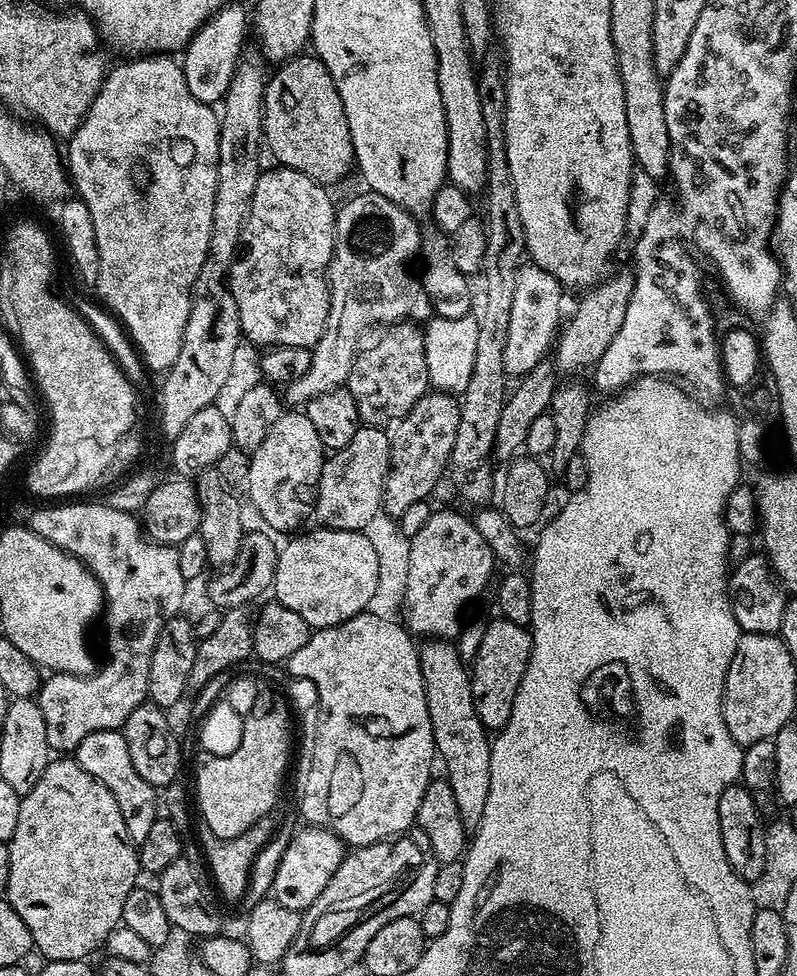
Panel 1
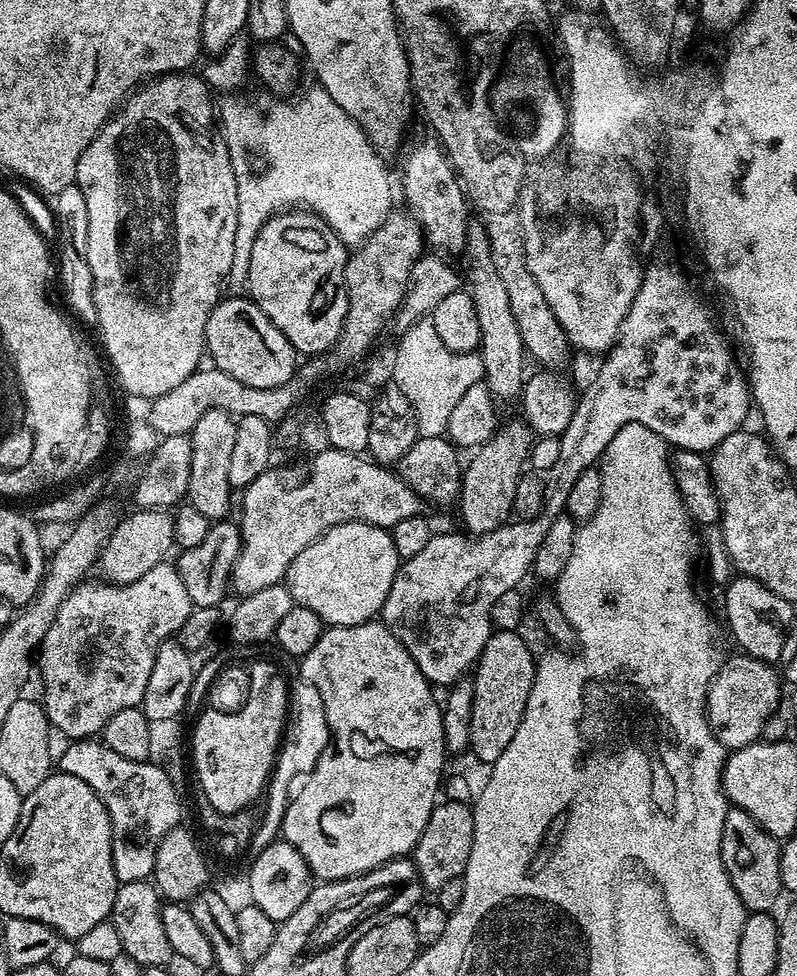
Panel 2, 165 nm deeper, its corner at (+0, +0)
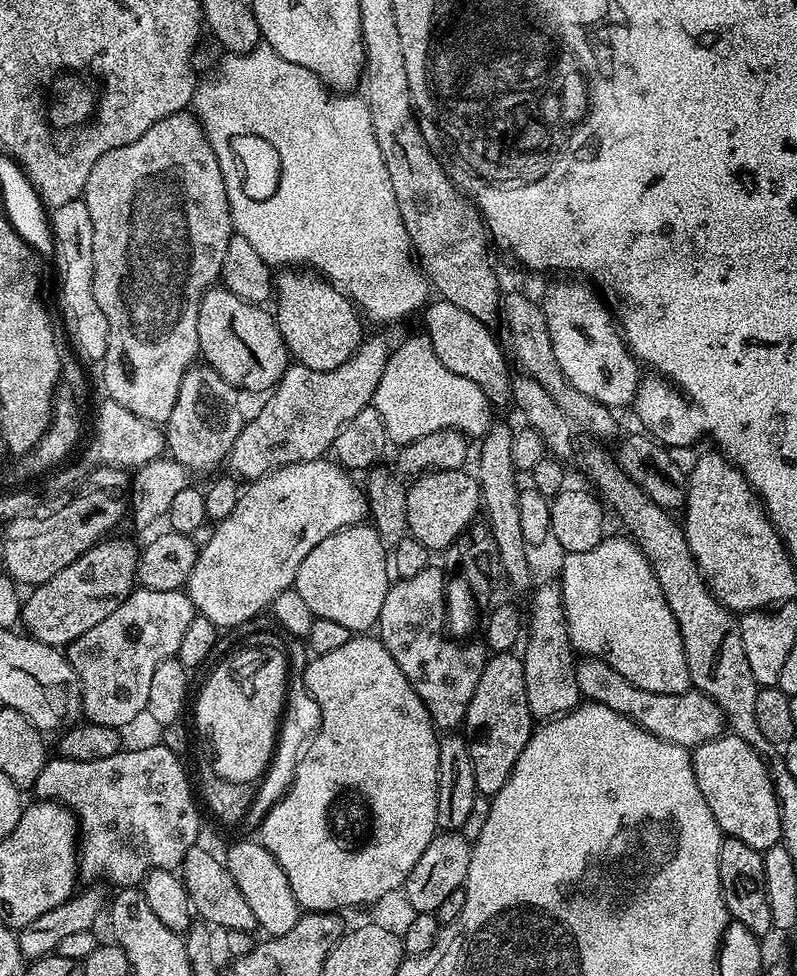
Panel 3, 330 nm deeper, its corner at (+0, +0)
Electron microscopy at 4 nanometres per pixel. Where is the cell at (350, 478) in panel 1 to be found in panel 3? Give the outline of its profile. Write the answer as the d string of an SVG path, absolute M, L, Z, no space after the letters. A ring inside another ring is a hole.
M468 470L425 472L407 485L408 532L433 553L443 553L464 531L472 527L481 511L479 479Z

